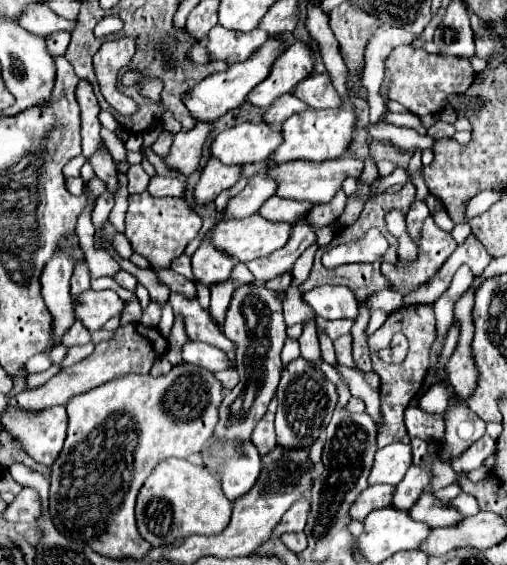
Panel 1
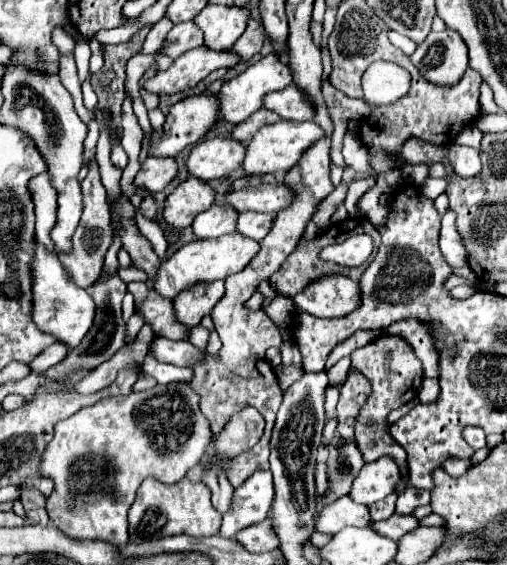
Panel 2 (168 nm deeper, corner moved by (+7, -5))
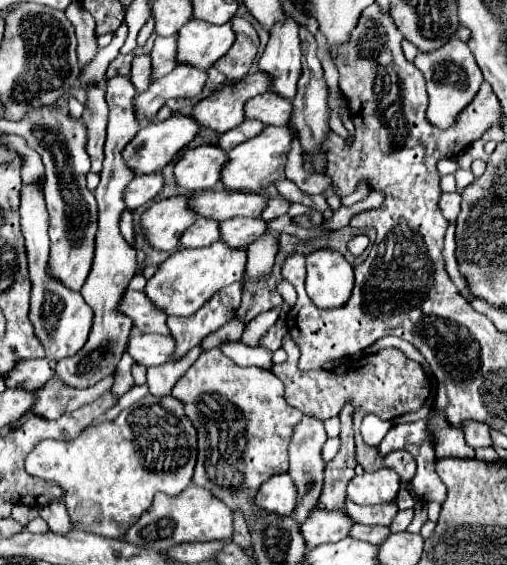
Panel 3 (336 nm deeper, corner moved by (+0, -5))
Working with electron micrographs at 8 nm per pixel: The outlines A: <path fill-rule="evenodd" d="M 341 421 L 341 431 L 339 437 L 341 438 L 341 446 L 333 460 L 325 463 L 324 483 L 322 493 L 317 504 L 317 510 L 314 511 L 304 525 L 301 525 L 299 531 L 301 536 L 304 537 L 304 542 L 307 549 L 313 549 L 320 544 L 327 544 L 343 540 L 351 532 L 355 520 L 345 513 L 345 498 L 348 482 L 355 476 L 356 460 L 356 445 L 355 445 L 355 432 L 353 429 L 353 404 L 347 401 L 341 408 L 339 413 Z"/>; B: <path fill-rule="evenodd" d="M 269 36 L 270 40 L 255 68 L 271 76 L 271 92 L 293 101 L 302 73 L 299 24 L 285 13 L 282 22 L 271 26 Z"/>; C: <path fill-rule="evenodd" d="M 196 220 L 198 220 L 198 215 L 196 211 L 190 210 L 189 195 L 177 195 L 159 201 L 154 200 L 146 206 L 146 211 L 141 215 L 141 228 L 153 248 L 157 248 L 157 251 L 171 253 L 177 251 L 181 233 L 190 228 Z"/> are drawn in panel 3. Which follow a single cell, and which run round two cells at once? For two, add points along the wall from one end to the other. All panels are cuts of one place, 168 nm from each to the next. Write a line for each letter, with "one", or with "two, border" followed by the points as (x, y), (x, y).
A: two, border (317, 509), (328, 507), (344, 511)
B: one
C: one

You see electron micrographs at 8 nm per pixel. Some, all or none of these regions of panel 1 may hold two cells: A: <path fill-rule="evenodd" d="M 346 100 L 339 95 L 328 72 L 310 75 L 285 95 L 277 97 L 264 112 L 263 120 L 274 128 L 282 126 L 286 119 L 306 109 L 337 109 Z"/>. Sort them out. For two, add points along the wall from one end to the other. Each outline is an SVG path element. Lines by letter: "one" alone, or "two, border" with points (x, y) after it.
A: two, border (291, 91), (302, 99), (308, 108)

